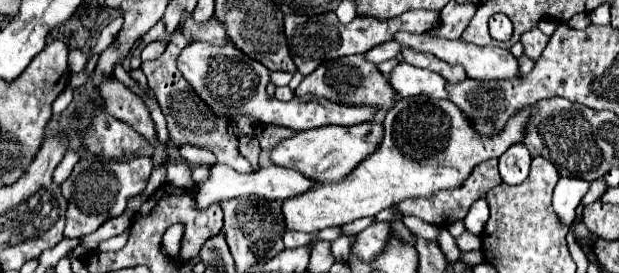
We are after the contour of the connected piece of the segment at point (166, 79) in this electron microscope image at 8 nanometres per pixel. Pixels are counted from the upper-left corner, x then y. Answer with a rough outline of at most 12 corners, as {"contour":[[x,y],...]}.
{"contour":[[174,31],[166,51],[142,61],[166,115],[170,141],[212,151],[240,173],[252,165],[238,135],[212,115],[180,75],[188,39]]}

